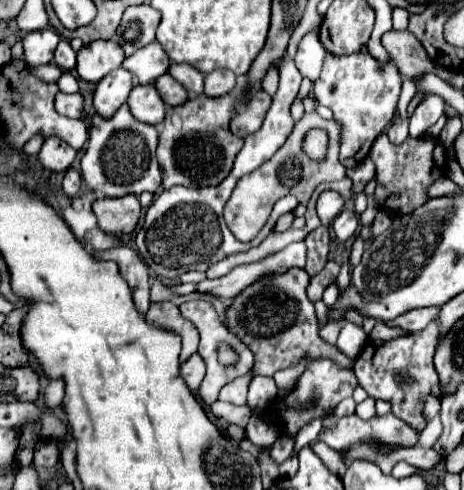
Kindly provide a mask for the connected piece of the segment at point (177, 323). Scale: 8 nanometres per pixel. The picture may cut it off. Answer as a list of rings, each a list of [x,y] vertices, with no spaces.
[[[165,302],[165,304],[151,304],[149,312],[145,314],[145,320],[153,326],[159,326],[163,330],[169,330],[173,334],[179,334],[183,340],[183,350],[181,350],[181,362],[189,360],[199,346],[199,332],[195,332],[195,326],[181,318],[179,308]]]

